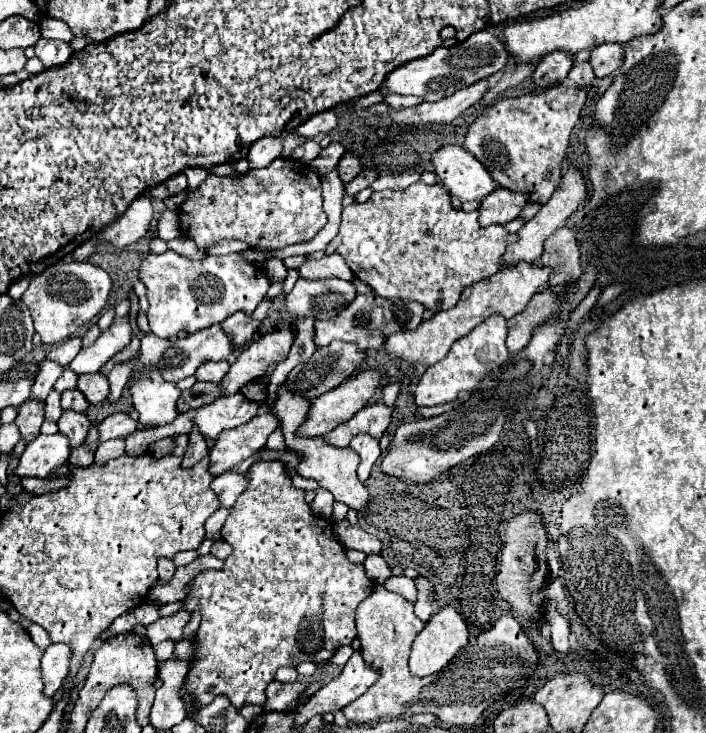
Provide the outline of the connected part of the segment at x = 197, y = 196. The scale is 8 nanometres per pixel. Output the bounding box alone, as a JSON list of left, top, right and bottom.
[178,158,326,250]

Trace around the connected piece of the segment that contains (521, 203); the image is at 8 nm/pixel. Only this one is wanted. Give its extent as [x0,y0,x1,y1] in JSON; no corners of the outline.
[480,188,530,226]

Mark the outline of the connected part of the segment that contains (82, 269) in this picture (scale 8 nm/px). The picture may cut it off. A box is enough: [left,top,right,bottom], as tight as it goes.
[22,262,112,344]

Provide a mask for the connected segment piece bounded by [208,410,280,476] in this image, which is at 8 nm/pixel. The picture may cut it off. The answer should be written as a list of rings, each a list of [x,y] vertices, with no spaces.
[[[262,410],[254,420],[222,432],[210,452],[210,474],[220,476],[226,470],[236,468],[242,460],[266,446],[268,436],[278,428],[278,420],[268,410]]]

